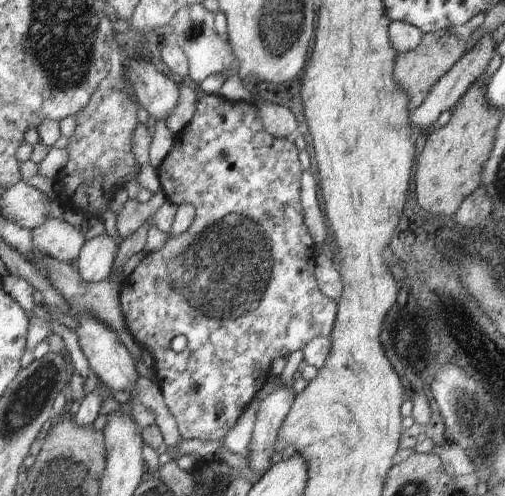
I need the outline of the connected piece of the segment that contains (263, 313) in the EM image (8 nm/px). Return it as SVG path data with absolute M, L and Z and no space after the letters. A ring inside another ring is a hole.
M201 94L198 98L198 105L195 105L197 109L195 109L195 114L193 115L193 119L191 122L187 124L184 129L175 134L175 143L173 143L173 147L171 147L171 151L167 153L167 157L161 161L161 165L159 165L157 169L157 177L159 177L159 181L161 182L161 190L165 195L166 200L171 201L171 203L175 203L177 205L183 205L183 203L191 203L193 207L195 207L196 217L193 221L193 224L185 231L185 233L181 233L181 235L175 235L175 237L169 237L169 240L159 251L155 251L155 253L147 253L146 257L141 259L141 263L137 266L135 271L129 275L125 280L122 281L121 290L119 293L119 302L121 305L121 310L123 313L123 318L125 319L125 324L127 325L128 331L130 335L137 342L137 345L145 349L145 351L149 351L151 353L151 357L153 357L153 361L155 361L153 371L155 372L157 386L160 388L161 394L163 395L165 405L167 405L167 409L173 417L175 417L175 422L177 423L177 428L179 429L179 433L181 433L181 437L183 439L200 439L202 441L209 440L219 440L221 438L225 438L225 435L235 426L237 423L237 419L241 417L243 411L247 408L247 405L256 397L258 391L260 391L265 385L266 382L271 375L272 372L272 362L273 359L277 359L277 357L286 358L297 350L303 350L303 347L313 339L313 337L328 337L333 331L333 325L335 324L335 317L337 312L337 301L333 301L333 299L329 299L321 293L318 287L317 279L315 279L315 267L309 267L313 260L316 260L317 254L315 251L315 243L309 235L309 231L304 223L304 212L300 203L300 178L302 177L301 163L299 162L299 150L297 149L294 143L289 143L287 139L277 139L277 137L272 137L267 131L265 131L265 127L261 125L261 119L259 119L259 109L257 109L257 105L255 103L251 103L249 101L229 101L219 95L215 94ZM178 335L185 335L187 337L188 345L181 351L181 353L175 353L175 351L171 350L171 342Z

